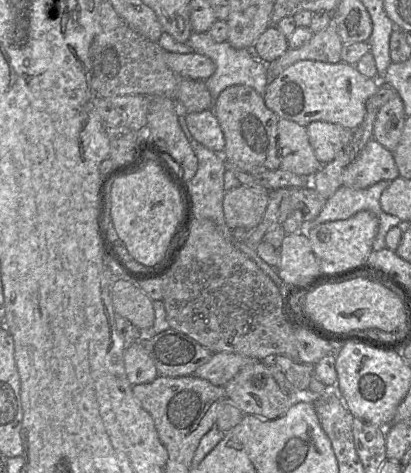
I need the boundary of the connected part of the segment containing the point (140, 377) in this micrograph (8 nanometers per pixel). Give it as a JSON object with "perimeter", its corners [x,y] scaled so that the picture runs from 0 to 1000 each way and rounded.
{"perimeter":[[[341,721],[309,727],[302,744],[302,776],[321,816],[367,810],[384,797],[372,761]]]}

